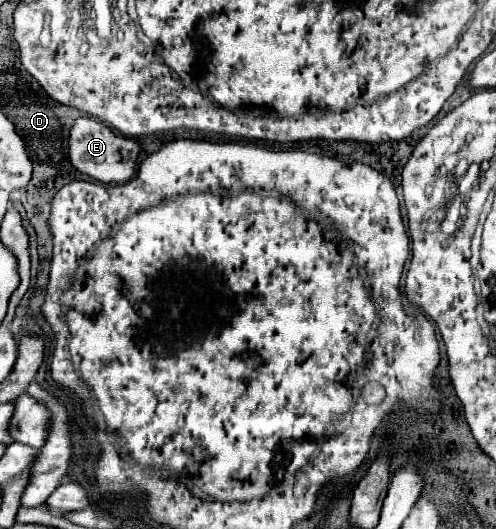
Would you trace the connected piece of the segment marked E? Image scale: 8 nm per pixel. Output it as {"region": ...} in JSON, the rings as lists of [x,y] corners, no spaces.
{"region":[[[79,118],[73,124],[71,134],[69,134],[69,160],[71,160],[71,164],[79,172],[83,172],[103,184],[129,182],[133,178],[133,170],[135,170],[135,162],[137,162],[139,152],[141,152],[141,144],[137,140],[115,134],[107,124],[103,124],[101,120],[95,120],[95,118]]]}

